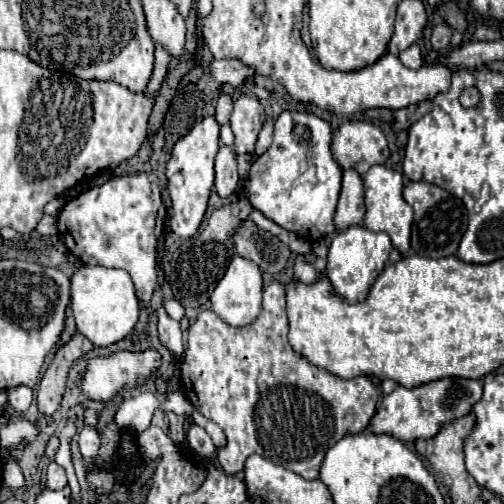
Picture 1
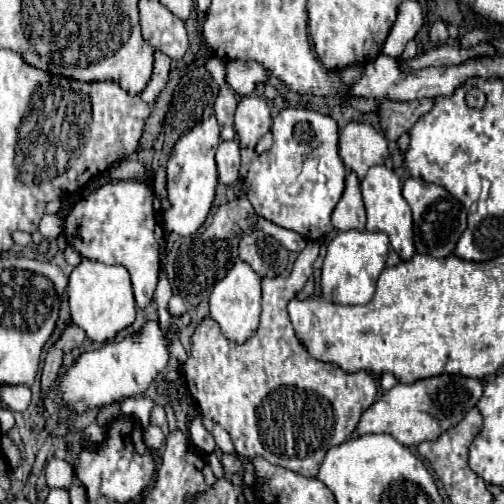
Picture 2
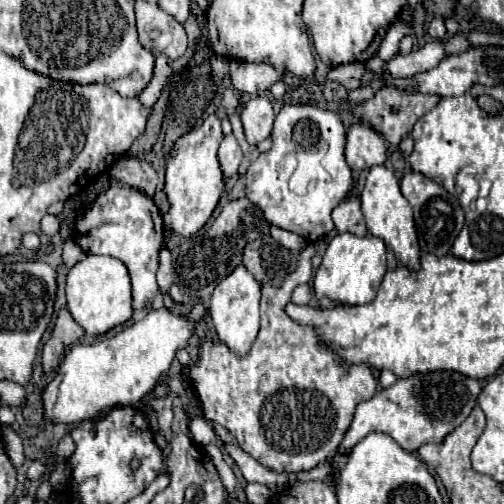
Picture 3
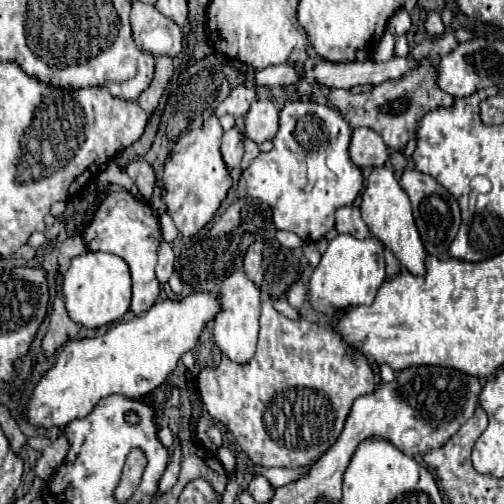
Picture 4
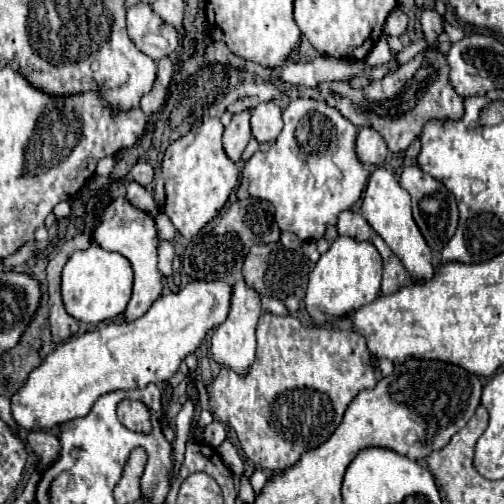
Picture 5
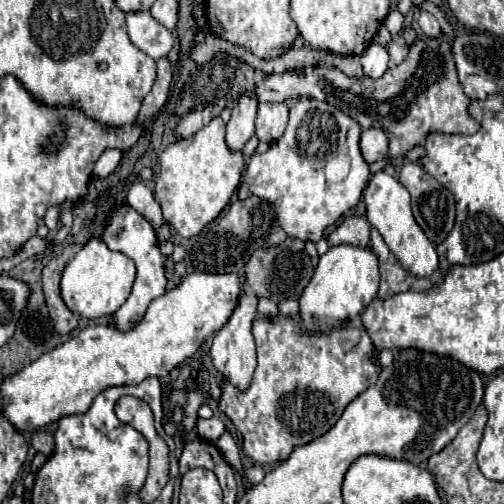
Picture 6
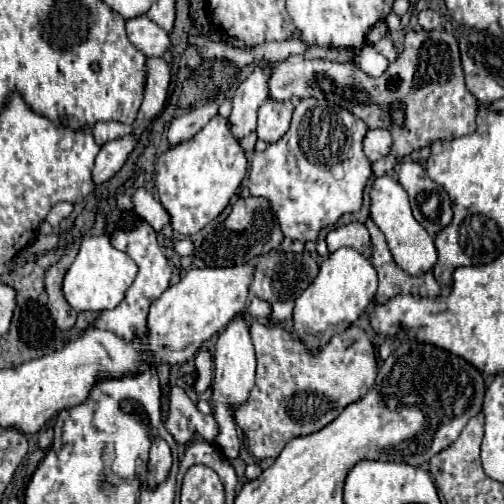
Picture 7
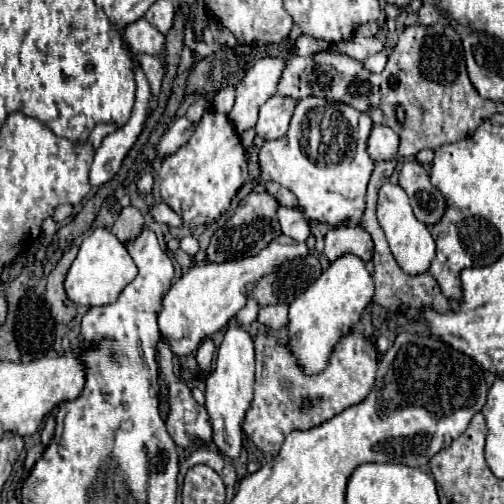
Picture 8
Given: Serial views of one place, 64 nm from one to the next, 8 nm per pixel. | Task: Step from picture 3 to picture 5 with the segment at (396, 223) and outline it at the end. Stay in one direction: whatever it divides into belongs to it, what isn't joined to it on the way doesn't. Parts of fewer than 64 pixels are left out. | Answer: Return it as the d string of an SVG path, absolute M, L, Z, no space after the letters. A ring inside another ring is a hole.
M376 168L372 172L362 198L362 216L372 226L372 230L390 246L390 250L402 260L404 268L410 272L412 278L432 278L432 252L428 244L424 244L424 236L420 236L420 230L412 218L410 196L408 192L404 192L404 188L400 188L394 172L386 168Z

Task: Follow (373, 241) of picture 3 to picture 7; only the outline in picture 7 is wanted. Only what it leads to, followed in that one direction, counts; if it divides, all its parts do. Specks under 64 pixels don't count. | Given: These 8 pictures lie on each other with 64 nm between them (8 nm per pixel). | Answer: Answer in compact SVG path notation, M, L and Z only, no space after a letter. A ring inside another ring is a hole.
M340 248L324 258L314 282L296 298L294 330L300 340L316 348L326 344L336 332L344 332L370 306L378 288L378 274L370 258L354 248Z

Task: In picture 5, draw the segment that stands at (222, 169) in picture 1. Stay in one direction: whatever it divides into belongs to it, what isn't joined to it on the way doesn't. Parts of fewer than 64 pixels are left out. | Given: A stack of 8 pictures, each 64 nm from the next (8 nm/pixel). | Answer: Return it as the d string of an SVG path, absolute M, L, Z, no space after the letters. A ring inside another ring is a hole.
M250 110L234 114L230 126L224 130L224 136L222 136L226 156L232 162L240 162L240 156L242 156L250 138L252 138L252 134L250 134Z

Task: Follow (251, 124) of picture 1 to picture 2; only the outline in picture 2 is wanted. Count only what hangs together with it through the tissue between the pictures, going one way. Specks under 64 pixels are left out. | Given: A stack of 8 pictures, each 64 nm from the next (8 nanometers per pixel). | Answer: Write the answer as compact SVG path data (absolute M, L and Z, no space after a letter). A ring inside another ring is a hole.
M242 96L234 116L234 130L240 148L254 148L270 126L272 120L266 102L260 96Z

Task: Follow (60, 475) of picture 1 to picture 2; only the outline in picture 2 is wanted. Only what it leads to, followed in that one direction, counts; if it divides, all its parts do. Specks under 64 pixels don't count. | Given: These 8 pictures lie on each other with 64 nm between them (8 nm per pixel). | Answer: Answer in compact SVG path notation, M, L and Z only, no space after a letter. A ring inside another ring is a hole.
M50 460L46 466L46 484L48 488L70 488L72 480L66 480L66 462L64 460Z

